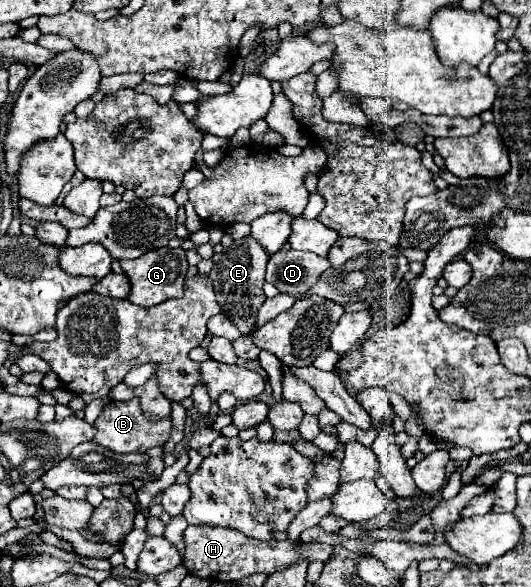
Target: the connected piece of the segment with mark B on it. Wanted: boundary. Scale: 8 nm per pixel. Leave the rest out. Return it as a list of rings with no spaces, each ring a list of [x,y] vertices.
[[[131,398],[127,402],[115,402],[111,400],[103,412],[99,414],[99,418],[95,420],[95,442],[101,444],[103,448],[109,448],[111,452],[145,452],[153,446],[165,446],[165,442],[171,438],[171,430],[173,430],[173,422],[169,416],[165,418],[147,418],[141,410],[139,398]]]

